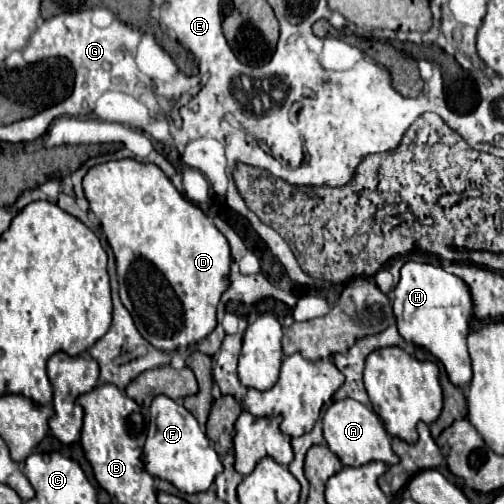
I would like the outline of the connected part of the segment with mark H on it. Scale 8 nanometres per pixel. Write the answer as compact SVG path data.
M416 261L404 263L400 275L400 283L394 289L394 315L400 335L432 353L444 365L454 385L468 385L472 367L466 337L472 319L472 297L466 283L442 267Z

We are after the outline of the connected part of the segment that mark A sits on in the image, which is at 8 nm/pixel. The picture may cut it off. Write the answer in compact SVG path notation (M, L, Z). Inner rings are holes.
M354 399L334 401L326 409L322 425L324 425L324 439L328 447L338 455L338 459L344 465L358 467L370 461L384 461L386 465L396 465L400 461L390 447L390 435L386 433L382 419L360 401L354 401Z

